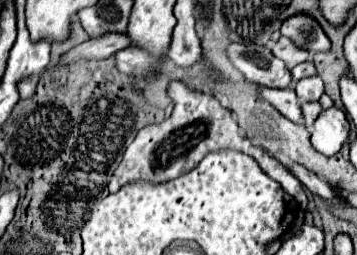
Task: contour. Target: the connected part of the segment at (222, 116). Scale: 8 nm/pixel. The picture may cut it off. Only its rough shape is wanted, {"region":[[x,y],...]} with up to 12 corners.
{"region":[[173,81],[173,115],[141,129],[107,189],[165,183],[213,149],[251,155],[299,207],[301,183],[231,111]]}

